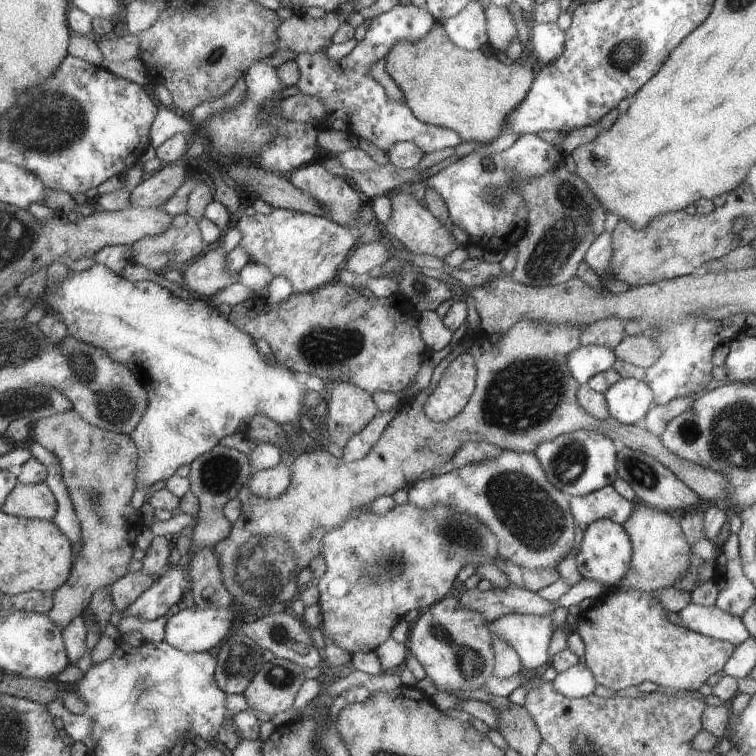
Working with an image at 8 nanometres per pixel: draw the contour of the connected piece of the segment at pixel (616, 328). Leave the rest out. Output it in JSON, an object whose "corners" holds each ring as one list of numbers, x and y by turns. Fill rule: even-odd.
{"corners":[[602,318,581,330,580,345,606,346,613,350,626,336,625,323,620,318]]}

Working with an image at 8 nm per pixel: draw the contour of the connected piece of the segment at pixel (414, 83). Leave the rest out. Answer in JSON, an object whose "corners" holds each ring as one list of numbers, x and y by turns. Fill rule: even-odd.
{"corners":[[434,26,420,42,398,42,385,59,386,72,422,123,454,130,462,142,482,145,496,142,536,81,530,63,503,63,495,54,463,50,446,35,443,26]]}

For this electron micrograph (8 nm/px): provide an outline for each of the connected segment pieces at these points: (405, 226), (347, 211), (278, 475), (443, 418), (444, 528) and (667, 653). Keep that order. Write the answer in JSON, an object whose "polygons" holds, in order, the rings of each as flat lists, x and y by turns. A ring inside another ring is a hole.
{"polygons":[[[393,190,389,193,388,198,391,202,392,216,384,224,384,230,392,238,396,238,404,246,404,249,413,254,427,254,441,260,446,258,450,252,454,252,454,248,458,246,454,242,454,238,444,230,444,226,426,208,422,208,414,200,413,194,409,194,405,190]],[[322,164,305,165,301,169,297,169,288,181,294,188,306,192,308,196,312,196,314,200,324,204,324,217,332,218,333,222,342,222,342,226,352,226,352,222,360,216,362,210,362,200,360,194,352,189,352,186,341,176,334,176,324,168]],[[284,463,268,468,267,470,256,471,247,484,252,494,261,498,274,499,286,493,293,482,291,466]],[[462,354,450,362,424,405,426,416,433,422,447,422,460,414,474,393,476,374,471,354]],[[402,504,401,506,397,505,395,508,390,510,388,514,384,514,384,516,376,516,374,512,368,510,361,510,358,516,348,516,340,526,336,526,336,528,332,528,330,532,328,532,324,539,322,540,321,554,320,554,326,563,326,570,322,578,318,579,317,588,319,591,318,598,318,606,321,608,321,630,324,633,325,638,328,638,330,642,334,642,336,646,340,646,343,650,350,652,353,656,356,653,368,653,376,650,378,646,381,646,388,640,388,636,390,636,390,632,392,632,392,628,394,628,394,624,402,618,404,620,404,616,406,616,406,612,410,612,411,610,426,610,430,609,430,606,441,602,450,592,454,581,457,579,457,576,466,565,472,564,474,567,480,567,481,565,491,565,497,567,501,572,504,572,506,576,508,576,508,580,510,580,510,585,517,588,522,588,525,590,530,590,530,592,538,592,538,590,542,590,542,588,546,588,551,584,555,583,559,579,558,571,550,571,545,569,526,569,522,566,517,566,512,562,505,561,501,555,499,554,499,541,496,535,493,534,492,531,489,530,488,527,484,526,478,518,472,518,472,516,468,516,468,514,456,514,453,512,451,508,446,508,446,506,434,506,433,509,424,510,424,508,420,509,414,504]],[[628,590,628,592,607,592,596,599,594,606,583,608,579,612,575,632,584,641,586,647,584,662,598,685,620,691,649,681,659,685,659,688,672,688,678,692,698,691,710,676,725,669,726,662,729,662,734,650,737,650,733,643,721,642,686,628,674,626,666,618,666,611,652,593]]]}

